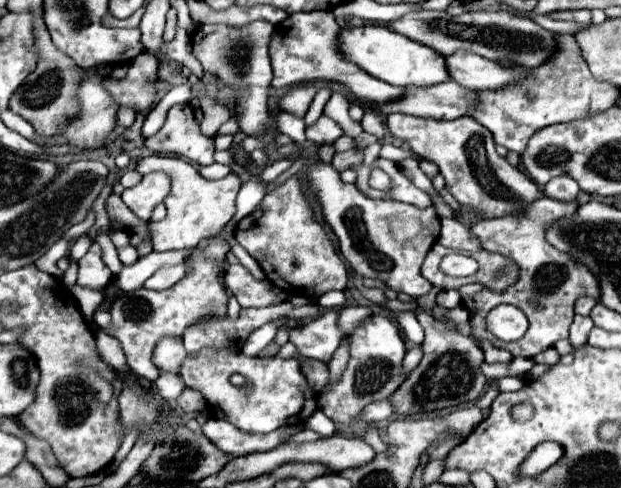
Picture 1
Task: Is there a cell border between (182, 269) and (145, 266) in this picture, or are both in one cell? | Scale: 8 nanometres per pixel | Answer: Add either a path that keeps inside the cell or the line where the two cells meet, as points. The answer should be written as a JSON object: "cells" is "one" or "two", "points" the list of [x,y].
{"cells":"two","points":[[143,288],[146,279],[149,279],[158,269],[160,269],[160,267],[179,265],[180,263],[185,262]]}

